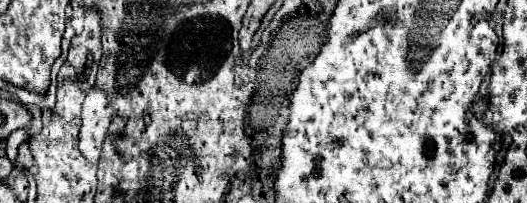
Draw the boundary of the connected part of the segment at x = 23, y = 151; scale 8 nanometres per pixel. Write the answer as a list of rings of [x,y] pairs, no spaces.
[[[22,143],[20,147],[18,147],[18,157],[16,157],[16,165],[18,167],[32,167],[32,151],[30,151],[30,147],[28,147],[28,143]]]

